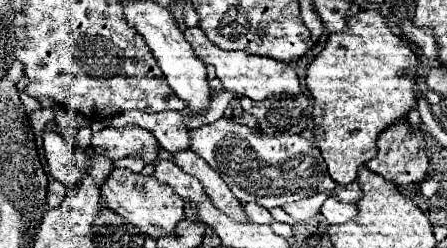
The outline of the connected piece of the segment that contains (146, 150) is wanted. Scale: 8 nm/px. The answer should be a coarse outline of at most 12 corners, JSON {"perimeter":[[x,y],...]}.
{"perimeter":[[137,125],[105,127],[91,137],[95,153],[113,161],[157,159],[157,139]]}

